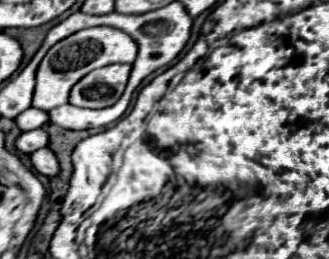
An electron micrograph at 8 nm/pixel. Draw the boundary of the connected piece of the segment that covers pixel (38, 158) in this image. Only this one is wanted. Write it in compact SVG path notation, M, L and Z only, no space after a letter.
M40 148L36 152L30 154L30 160L32 160L32 166L44 174L44 176L58 176L60 174L60 162L56 158L56 154L50 150L50 148Z

